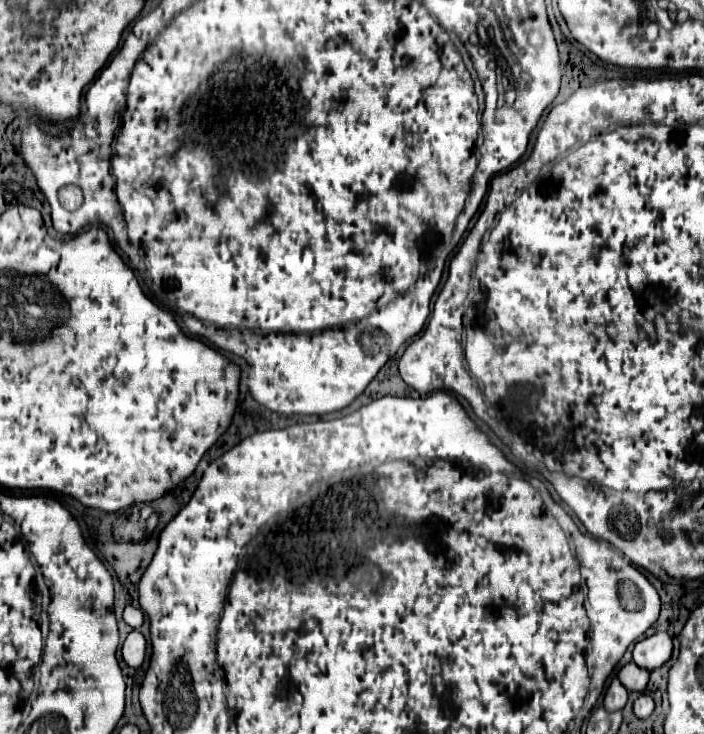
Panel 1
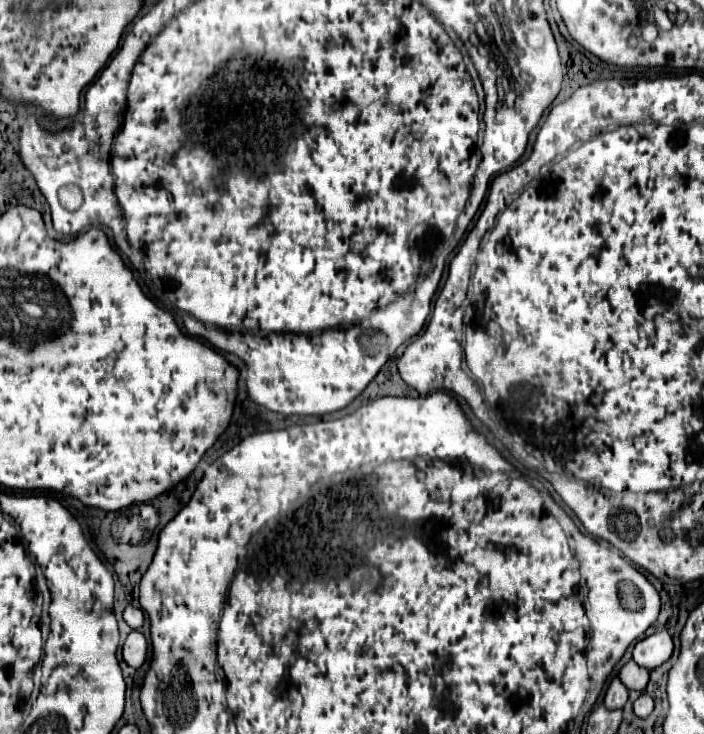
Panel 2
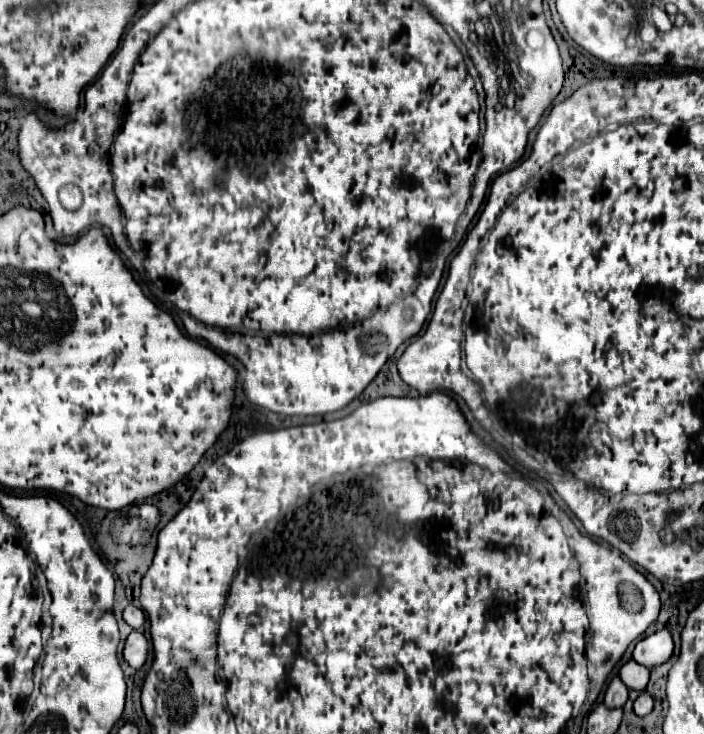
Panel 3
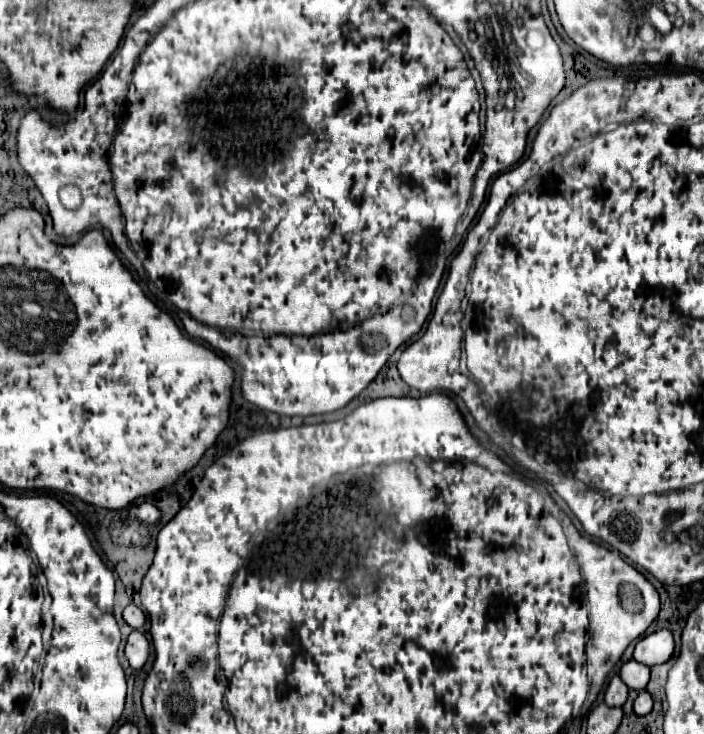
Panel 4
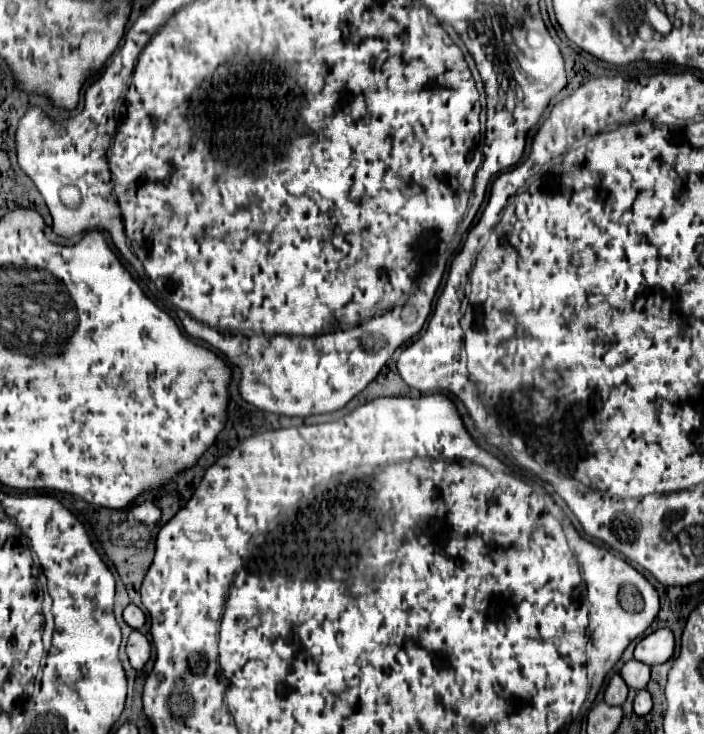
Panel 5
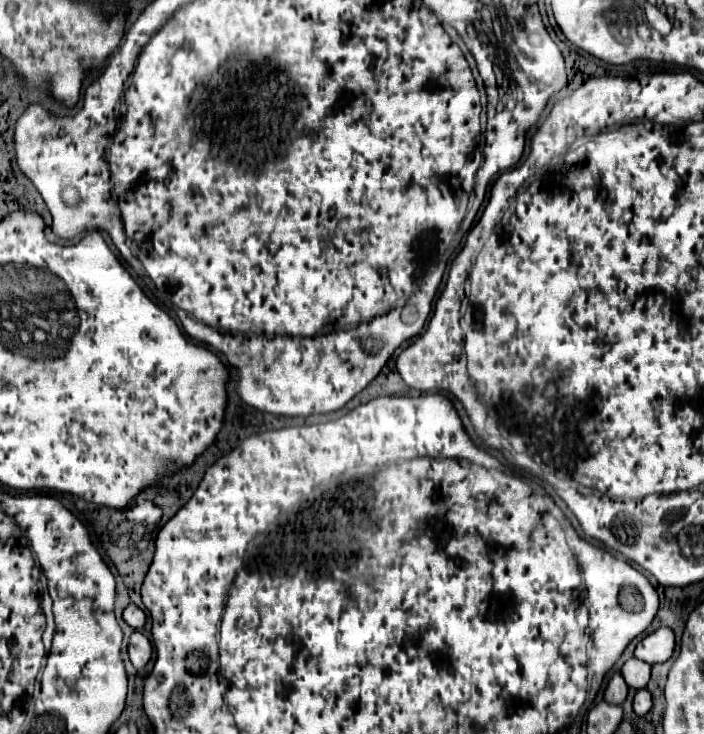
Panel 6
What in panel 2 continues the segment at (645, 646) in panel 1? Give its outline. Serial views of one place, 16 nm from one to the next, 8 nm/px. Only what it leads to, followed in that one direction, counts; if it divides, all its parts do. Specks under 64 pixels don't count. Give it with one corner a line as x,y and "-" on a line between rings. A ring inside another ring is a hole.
662,630
662,632
654,632
652,636
640,640
634,646
632,654
634,654
636,664
640,664
648,670
654,670
672,656
672,650
674,650
672,636
666,630

